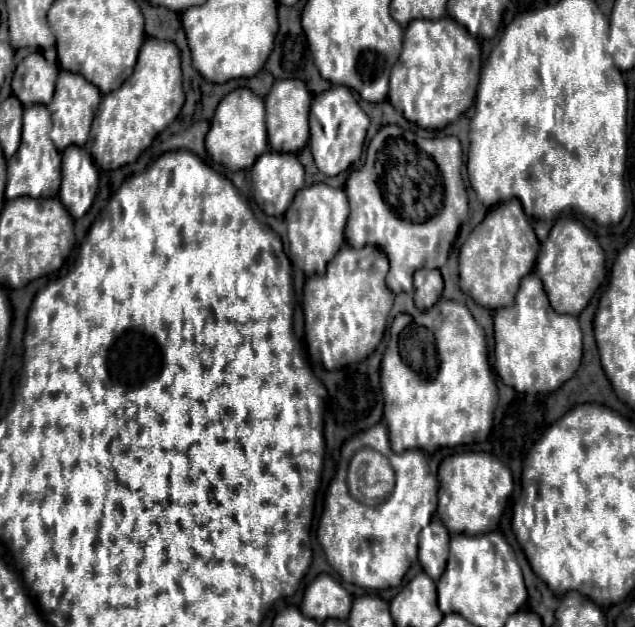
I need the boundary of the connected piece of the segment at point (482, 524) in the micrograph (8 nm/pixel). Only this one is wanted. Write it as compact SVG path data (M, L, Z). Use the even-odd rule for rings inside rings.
M465 452L445 458L438 474L438 517L449 532L455 534L483 534L493 528L505 510L505 502L513 492L511 470L493 454Z

